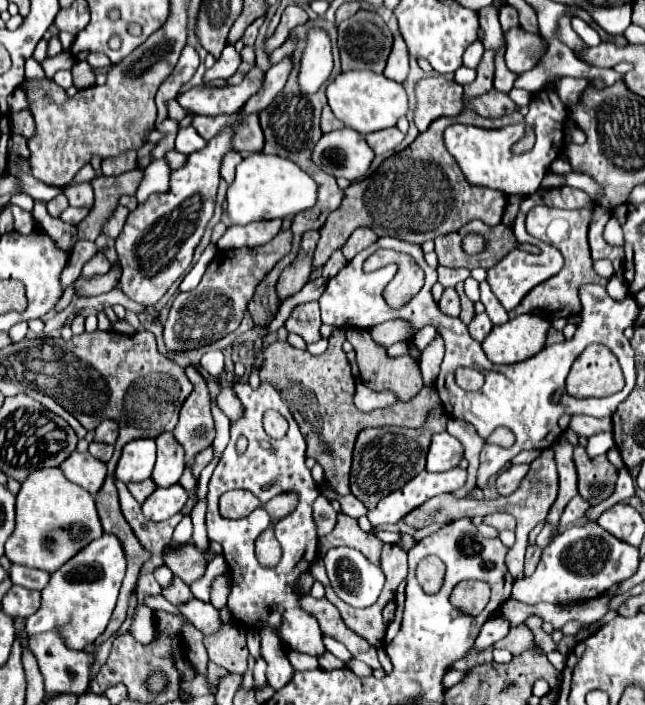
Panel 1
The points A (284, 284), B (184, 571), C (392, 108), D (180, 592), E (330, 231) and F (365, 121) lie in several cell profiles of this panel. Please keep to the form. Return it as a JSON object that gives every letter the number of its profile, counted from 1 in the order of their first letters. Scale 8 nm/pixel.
{"A":1,"B":2,"C":3,"D":4,"E":5,"F":3}

